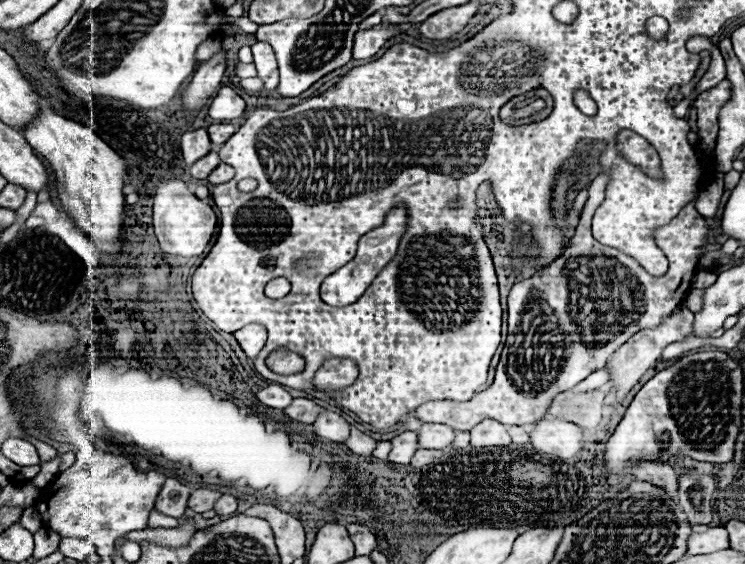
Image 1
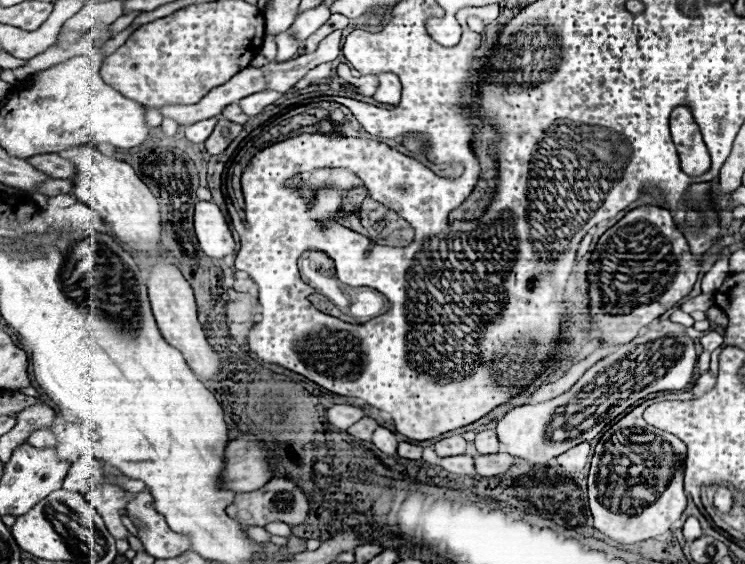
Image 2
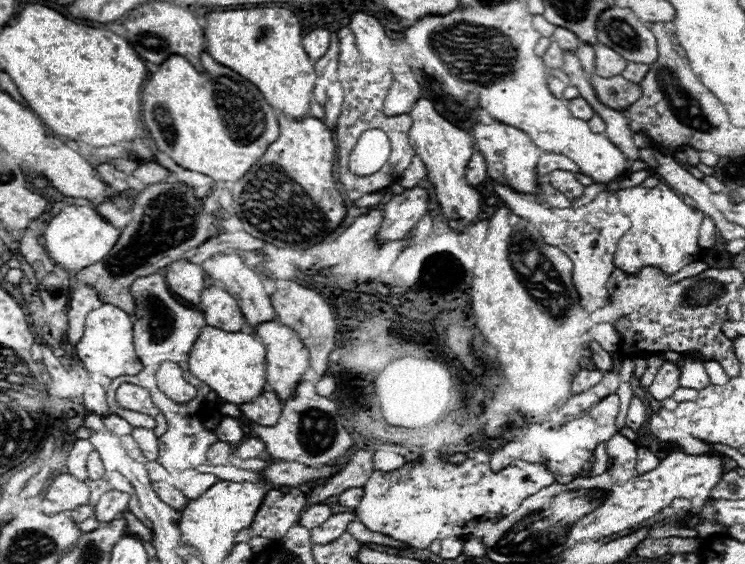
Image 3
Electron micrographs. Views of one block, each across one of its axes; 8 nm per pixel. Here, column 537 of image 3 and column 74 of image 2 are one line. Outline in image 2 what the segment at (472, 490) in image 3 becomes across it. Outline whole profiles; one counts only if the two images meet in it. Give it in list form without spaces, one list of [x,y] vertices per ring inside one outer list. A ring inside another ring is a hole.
[[[80,458],[70,466],[62,488],[84,496],[84,494],[88,494],[88,490],[92,490],[94,486],[100,486],[100,484],[112,484],[112,476],[104,474],[104,470],[96,458]]]

